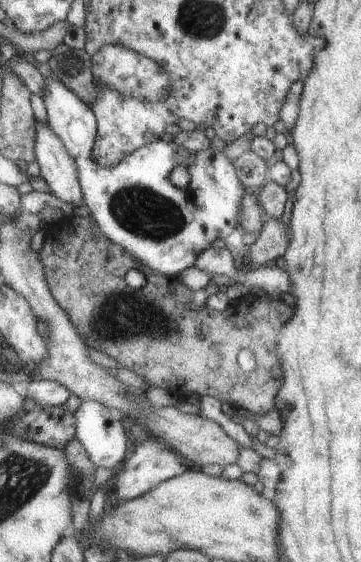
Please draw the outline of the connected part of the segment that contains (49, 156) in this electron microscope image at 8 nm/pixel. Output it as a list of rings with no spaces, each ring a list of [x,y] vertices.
[[[38,121],[36,127],[36,160],[49,189],[61,201],[70,202],[74,206],[84,205],[84,192],[76,158],[71,156],[63,139],[49,123]]]

